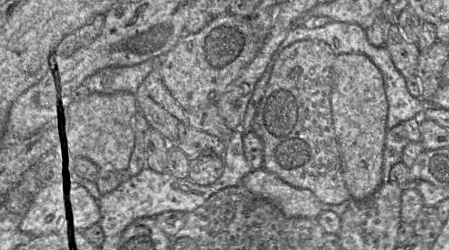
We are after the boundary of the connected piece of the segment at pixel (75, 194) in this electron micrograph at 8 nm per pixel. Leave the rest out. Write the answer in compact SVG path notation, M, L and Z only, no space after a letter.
M79 186L67 193L65 199L65 212L63 215L78 231L87 232L101 219L99 200L94 198L86 186Z

